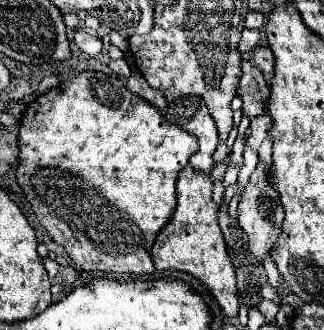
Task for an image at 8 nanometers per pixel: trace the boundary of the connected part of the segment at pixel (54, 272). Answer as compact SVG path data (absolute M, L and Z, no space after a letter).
M44 259L44 267L46 267L50 283L52 283L52 299L54 301L62 299L76 285L76 281L80 279L80 273L76 269L62 267L52 259Z

